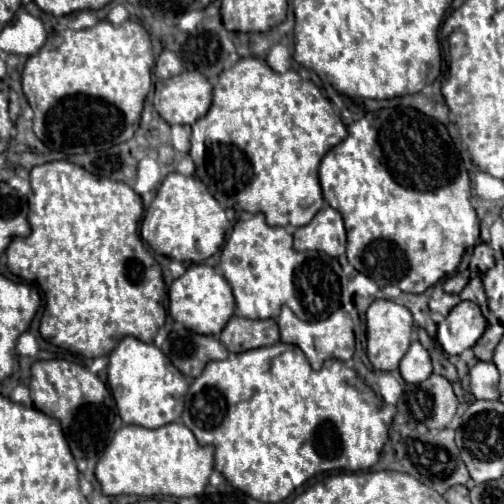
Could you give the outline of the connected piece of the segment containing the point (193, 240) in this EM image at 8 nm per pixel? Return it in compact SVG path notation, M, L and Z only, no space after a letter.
M172 172L158 188L156 198L152 200L142 220L140 234L142 240L148 242L156 254L164 254L180 262L200 264L202 260L210 258L220 250L220 246L225 242L226 230L230 226L231 223L216 198L196 176Z

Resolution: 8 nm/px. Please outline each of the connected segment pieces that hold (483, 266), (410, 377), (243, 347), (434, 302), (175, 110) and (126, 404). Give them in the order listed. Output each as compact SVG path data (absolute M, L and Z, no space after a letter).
M481 243L474 248L473 254L469 264L470 278L476 277L476 268L481 273L485 273L487 270L495 265L495 259L492 251L487 243Z
M412 342L406 356L400 360L400 374L408 384L420 384L432 374L432 362L420 342Z
M232 316L220 334L220 342L230 352L246 352L252 348L272 346L280 342L276 320L250 320Z
M442 294L440 298L432 298L430 300L430 310L446 316L458 302L460 302L458 294Z
M186 70L168 80L156 82L154 108L172 124L194 124L206 116L212 104L212 86L196 70Z
M134 336L122 338L122 342L110 354L107 385L124 424L138 424L144 428L160 428L164 424L178 422L188 390L188 382L162 354L162 350Z

